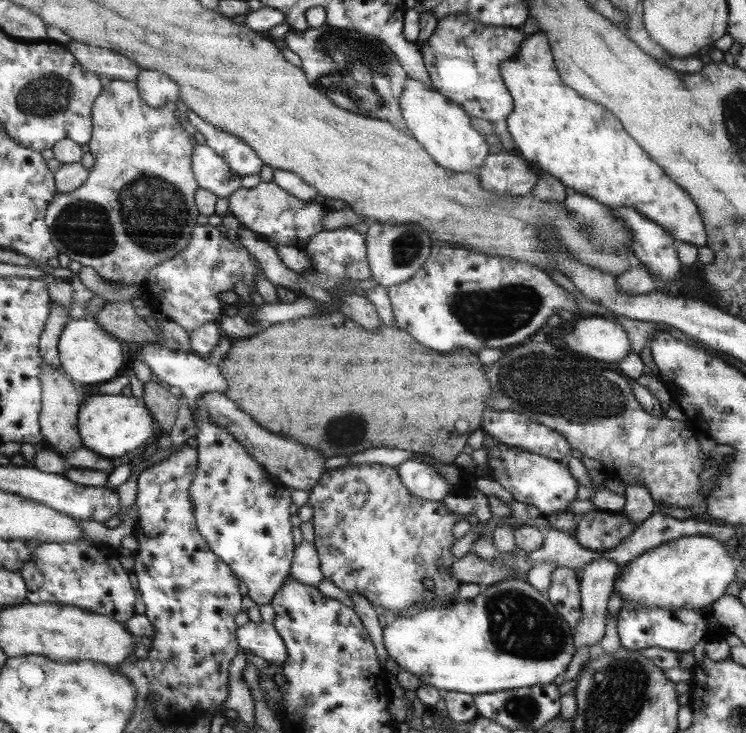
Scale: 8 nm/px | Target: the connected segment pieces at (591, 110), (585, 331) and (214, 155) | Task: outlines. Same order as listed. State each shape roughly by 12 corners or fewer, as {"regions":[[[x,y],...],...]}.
{"regions":[[[526,38],[501,66],[520,156],[708,245],[693,197]],[[578,317],[568,352],[611,365],[631,351],[624,327]],[[206,144],[194,145],[198,186],[220,198],[242,188],[221,155]]]}

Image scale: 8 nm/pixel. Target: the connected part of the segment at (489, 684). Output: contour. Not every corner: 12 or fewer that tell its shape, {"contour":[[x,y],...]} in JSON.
{"contour":[[510,578],[390,620],[390,658],[442,692],[544,686],[575,653]]}

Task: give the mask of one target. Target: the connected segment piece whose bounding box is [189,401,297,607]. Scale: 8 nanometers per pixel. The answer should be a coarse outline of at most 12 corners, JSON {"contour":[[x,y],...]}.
{"contour":[[196,403],[189,489],[210,550],[271,604],[292,494]]}

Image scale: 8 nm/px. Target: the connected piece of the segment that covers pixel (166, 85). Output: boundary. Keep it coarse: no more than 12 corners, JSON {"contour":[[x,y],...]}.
{"contour":[[142,69],[141,97],[162,107],[178,100],[178,86],[162,72]]}

